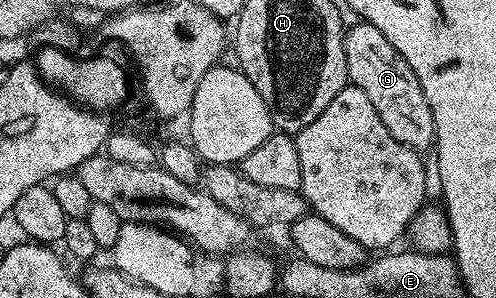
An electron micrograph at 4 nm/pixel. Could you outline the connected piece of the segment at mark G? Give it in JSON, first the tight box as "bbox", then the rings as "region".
{"bbox":[344,20,436,152],"region":[[[361,20],[345,29],[344,51],[351,85],[366,92],[370,104],[374,104],[374,112],[382,116],[386,132],[390,132],[394,140],[406,144],[406,148],[417,152],[431,151],[436,141],[436,129],[430,104],[426,104],[426,96],[422,92],[418,76],[414,76],[414,68],[406,64],[394,44],[390,44],[390,40],[386,40],[386,36],[382,36],[374,24]]]}

